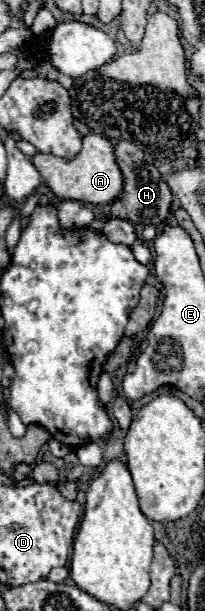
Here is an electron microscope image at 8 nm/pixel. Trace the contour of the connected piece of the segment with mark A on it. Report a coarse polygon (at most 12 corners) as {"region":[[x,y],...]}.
{"region":[[87,134],[73,160],[31,162],[61,200],[111,204],[123,192],[113,144]]}

